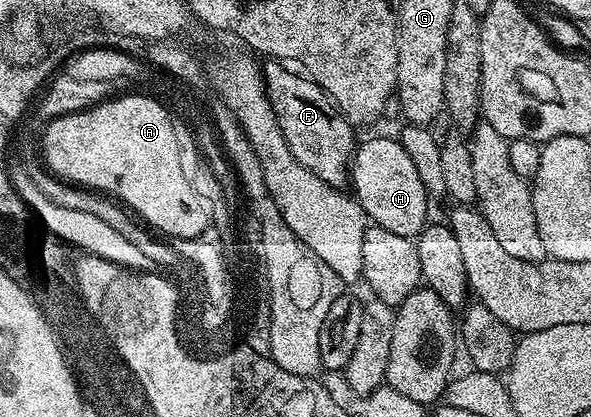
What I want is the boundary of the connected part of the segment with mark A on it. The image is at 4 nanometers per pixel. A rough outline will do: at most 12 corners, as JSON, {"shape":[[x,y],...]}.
{"shape":[[148,95],[45,124],[57,178],[169,237],[187,187]]}

